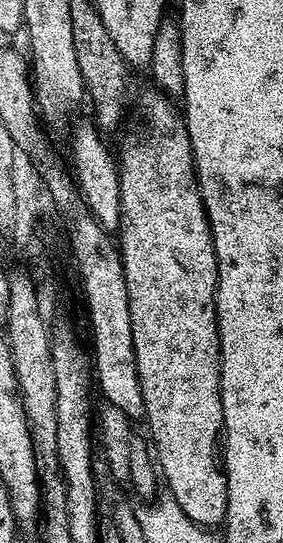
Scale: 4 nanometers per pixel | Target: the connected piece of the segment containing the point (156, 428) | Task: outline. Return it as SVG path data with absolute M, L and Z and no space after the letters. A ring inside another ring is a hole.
M153 91L140 100L140 112L148 127L148 144L132 140L120 154L118 152L120 261L124 263L130 298L136 369L144 391L144 416L156 443L154 452L163 483L164 480L168 483L167 491L195 524L216 526L223 521L228 505L228 477L218 463L222 452L224 415L220 397L220 331L216 325L216 251L212 228L208 225L208 211L204 209L204 199L196 183L188 125L181 109L164 92Z

